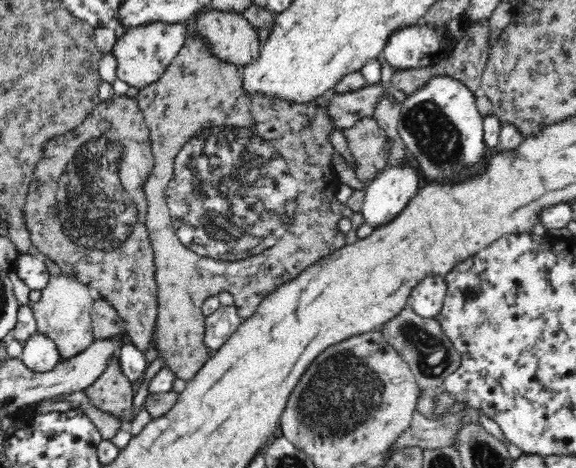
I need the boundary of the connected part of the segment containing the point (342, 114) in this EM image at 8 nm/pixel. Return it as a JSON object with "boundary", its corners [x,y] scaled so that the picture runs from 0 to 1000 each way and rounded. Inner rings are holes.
{"boundary":[[[661,177],[635,182],[615,197],[582,197],[576,192],[566,205],[566,246],[583,276],[602,276],[615,269],[622,256],[642,250],[660,201],[667,197]]]}

